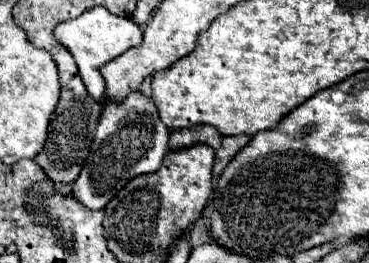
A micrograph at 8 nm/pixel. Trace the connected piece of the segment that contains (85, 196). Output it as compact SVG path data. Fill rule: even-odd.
M130 92L124 102L104 104L90 156L78 180L72 184L74 198L88 210L102 210L132 178L160 168L162 158L168 152L168 136L170 130L162 124L152 98L146 98L140 92Z

